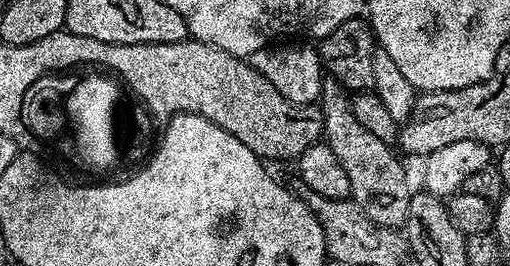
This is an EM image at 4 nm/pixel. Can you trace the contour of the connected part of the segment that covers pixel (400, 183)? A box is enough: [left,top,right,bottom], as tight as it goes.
[320,74,414,229]

